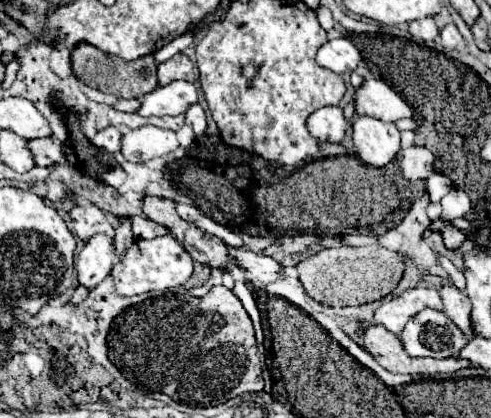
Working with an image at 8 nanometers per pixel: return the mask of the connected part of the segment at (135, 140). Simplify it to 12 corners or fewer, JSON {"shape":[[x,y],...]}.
{"shape":[[141,127],[121,137],[121,155],[147,163],[179,147],[177,135]]}

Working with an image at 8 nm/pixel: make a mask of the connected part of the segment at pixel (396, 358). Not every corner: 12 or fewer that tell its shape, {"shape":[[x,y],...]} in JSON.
{"shape":[[361,323],[361,347],[391,373],[431,377],[465,359],[409,357],[383,325]]}

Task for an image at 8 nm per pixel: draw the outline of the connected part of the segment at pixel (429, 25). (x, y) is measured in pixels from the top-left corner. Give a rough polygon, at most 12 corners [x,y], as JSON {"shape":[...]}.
{"shape":[[433,17],[409,23],[409,33],[423,41],[437,41]]}

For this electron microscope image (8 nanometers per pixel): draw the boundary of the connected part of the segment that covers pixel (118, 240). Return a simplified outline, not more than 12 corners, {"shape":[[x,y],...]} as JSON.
{"shape":[[121,221],[115,231],[115,251],[121,257],[135,237],[131,223]]}

